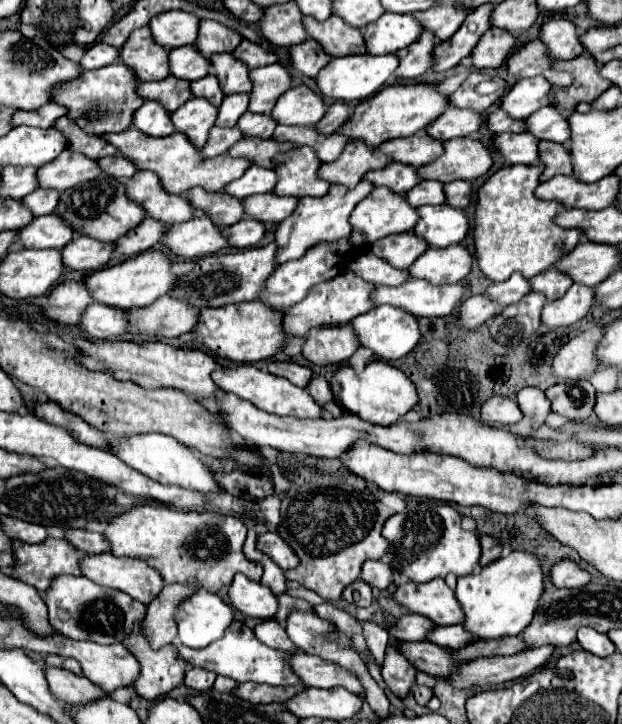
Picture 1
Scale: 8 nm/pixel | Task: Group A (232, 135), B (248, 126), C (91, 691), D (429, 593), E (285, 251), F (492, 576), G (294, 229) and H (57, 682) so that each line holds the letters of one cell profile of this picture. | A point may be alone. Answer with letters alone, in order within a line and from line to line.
A
B
C H
D
E G
F

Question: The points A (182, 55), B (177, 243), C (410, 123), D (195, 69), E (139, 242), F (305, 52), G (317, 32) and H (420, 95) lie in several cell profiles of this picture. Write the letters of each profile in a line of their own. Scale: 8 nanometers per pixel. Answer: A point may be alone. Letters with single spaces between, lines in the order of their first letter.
A D
B
C H
E
F
G

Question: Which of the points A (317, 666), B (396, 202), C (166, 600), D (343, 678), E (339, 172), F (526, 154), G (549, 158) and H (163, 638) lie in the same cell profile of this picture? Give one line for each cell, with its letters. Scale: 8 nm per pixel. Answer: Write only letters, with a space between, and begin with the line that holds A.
A D
B
C H
E
F
G

